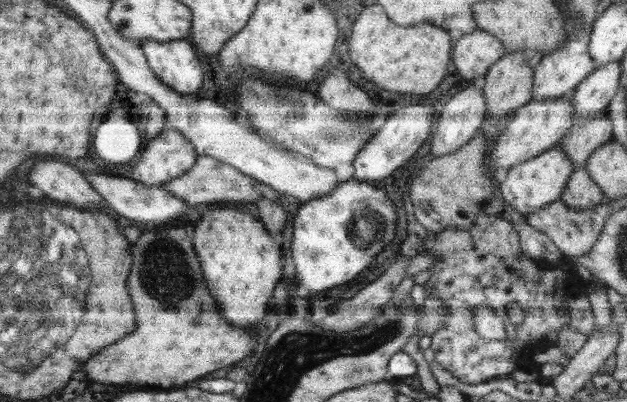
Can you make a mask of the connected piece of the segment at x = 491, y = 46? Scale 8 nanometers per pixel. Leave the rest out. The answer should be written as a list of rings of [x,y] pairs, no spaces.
[[[478,28],[456,42],[451,59],[467,81],[485,77],[498,60],[506,54],[504,45],[496,36]]]

